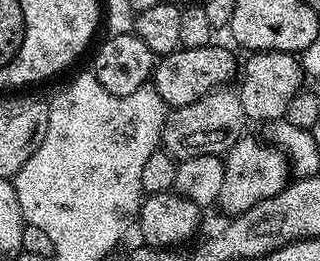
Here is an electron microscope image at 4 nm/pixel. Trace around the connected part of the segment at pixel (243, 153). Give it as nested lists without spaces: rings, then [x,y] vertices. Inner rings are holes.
[[[244,137],[227,148],[223,159],[223,180],[217,200],[217,207],[224,211],[224,216],[234,217],[245,213],[253,205],[279,195],[289,182],[287,158],[279,148],[271,146],[262,138],[259,139]]]

